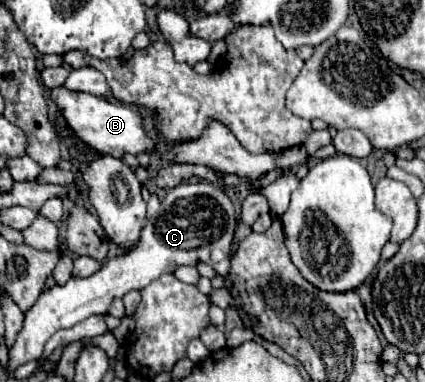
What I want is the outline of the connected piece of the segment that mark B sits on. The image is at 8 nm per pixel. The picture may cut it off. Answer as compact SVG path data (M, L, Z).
M55 87L51 89L51 99L59 107L61 115L65 117L69 129L77 135L77 139L91 149L111 155L111 157L123 157L123 153L149 153L153 149L153 141L143 133L141 129L141 115L137 115L129 105L123 103L109 103L103 99L97 99L89 93L71 91L67 87Z

